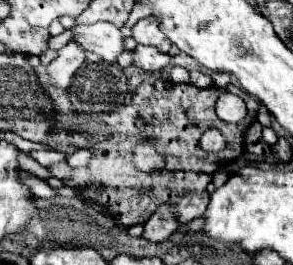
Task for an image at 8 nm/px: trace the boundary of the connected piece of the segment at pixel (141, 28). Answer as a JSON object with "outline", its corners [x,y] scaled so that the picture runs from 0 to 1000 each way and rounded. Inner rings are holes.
{"outline":[[[488,68],[488,75],[474,75],[474,83],[447,106],[447,136],[468,151],[468,166],[529,174],[536,189],[556,189],[563,204],[584,189],[577,143],[563,143],[563,128],[549,121],[549,106],[536,98],[536,83],[529,83],[522,68]]]}

